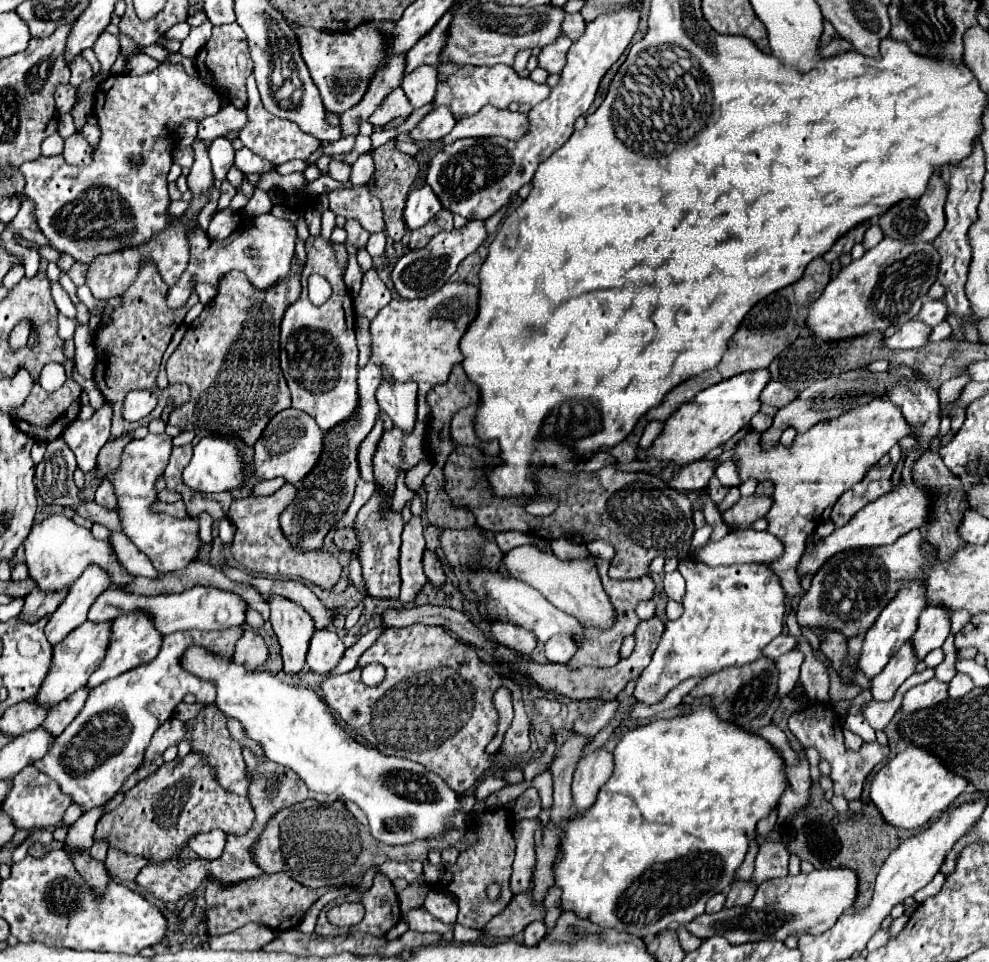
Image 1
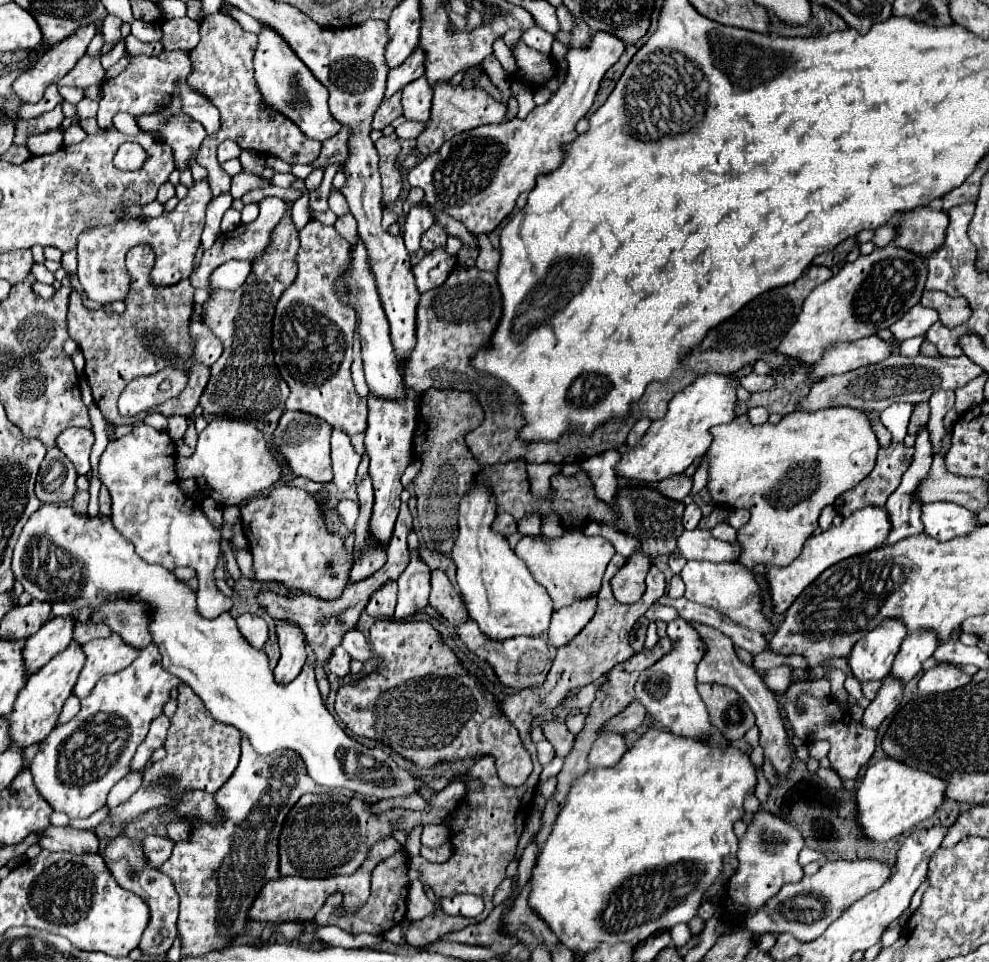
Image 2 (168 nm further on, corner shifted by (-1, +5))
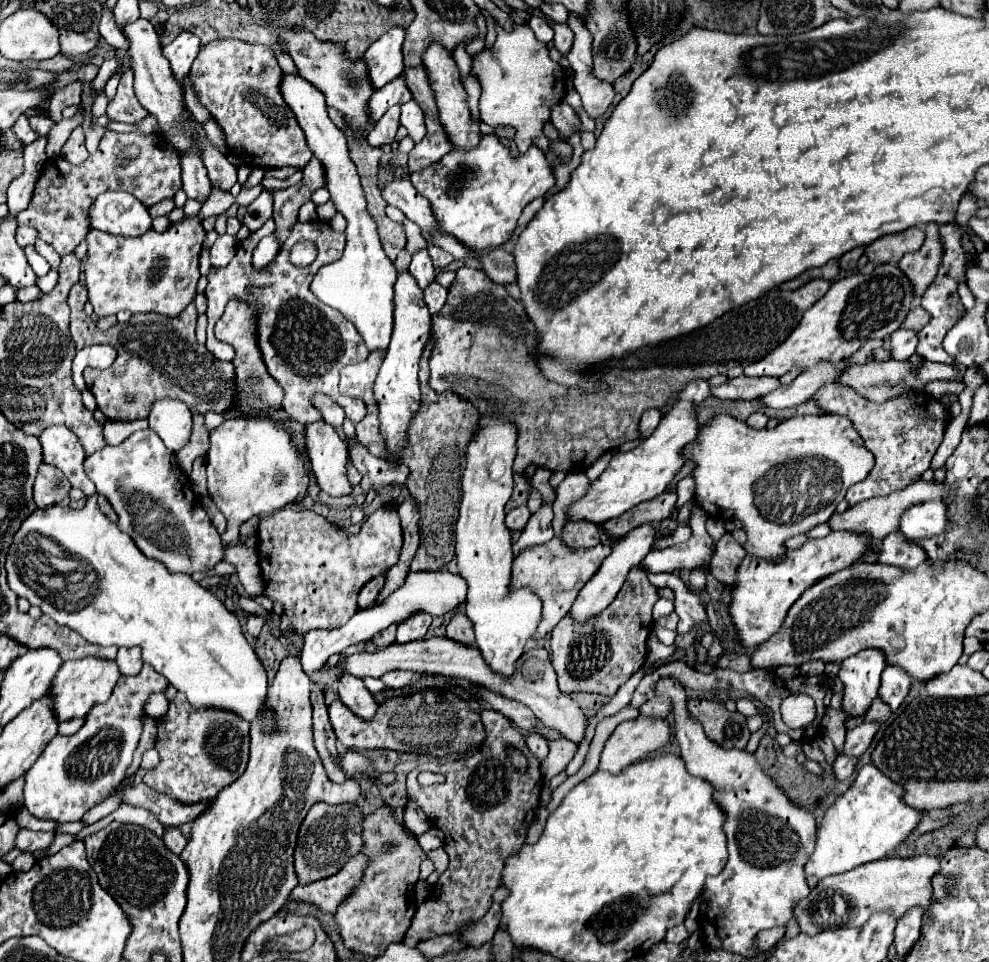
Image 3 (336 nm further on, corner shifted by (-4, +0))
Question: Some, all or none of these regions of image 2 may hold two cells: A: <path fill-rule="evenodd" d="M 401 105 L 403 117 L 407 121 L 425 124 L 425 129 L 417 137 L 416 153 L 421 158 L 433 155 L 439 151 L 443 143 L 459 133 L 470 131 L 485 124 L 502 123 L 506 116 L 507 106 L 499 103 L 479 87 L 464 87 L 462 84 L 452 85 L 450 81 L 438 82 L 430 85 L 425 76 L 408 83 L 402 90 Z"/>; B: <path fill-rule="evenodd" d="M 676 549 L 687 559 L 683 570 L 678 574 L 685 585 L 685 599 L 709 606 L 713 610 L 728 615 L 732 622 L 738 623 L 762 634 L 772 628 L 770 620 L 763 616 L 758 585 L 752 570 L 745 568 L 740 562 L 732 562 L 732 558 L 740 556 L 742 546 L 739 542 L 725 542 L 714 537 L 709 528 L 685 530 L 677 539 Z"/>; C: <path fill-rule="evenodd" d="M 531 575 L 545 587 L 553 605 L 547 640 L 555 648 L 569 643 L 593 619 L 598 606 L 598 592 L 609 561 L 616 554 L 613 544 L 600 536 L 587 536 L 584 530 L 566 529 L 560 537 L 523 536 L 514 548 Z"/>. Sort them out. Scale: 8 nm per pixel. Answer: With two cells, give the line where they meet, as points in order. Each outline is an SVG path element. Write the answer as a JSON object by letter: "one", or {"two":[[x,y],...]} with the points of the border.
{"A":{"two":[[430,85],[430,113],[426,122]]},"B":{"two":[[688,560],[699,559],[711,562],[731,562]]},"C":{"two":[[597,594],[578,599],[554,610]]}}

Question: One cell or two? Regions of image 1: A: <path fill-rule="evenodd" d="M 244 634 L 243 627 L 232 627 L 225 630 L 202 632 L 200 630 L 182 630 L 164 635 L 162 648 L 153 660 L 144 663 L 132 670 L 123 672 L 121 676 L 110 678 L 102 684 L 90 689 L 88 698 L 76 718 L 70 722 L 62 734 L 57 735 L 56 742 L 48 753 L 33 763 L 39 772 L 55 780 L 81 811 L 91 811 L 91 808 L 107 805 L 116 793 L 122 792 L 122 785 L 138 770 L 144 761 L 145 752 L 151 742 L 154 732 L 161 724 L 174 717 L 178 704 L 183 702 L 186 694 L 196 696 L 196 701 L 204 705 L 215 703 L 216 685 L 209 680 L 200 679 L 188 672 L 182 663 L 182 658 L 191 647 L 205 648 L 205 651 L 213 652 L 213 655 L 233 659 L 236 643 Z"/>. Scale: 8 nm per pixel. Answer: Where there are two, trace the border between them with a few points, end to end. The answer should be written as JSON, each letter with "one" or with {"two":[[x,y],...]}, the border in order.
{"A":"one"}

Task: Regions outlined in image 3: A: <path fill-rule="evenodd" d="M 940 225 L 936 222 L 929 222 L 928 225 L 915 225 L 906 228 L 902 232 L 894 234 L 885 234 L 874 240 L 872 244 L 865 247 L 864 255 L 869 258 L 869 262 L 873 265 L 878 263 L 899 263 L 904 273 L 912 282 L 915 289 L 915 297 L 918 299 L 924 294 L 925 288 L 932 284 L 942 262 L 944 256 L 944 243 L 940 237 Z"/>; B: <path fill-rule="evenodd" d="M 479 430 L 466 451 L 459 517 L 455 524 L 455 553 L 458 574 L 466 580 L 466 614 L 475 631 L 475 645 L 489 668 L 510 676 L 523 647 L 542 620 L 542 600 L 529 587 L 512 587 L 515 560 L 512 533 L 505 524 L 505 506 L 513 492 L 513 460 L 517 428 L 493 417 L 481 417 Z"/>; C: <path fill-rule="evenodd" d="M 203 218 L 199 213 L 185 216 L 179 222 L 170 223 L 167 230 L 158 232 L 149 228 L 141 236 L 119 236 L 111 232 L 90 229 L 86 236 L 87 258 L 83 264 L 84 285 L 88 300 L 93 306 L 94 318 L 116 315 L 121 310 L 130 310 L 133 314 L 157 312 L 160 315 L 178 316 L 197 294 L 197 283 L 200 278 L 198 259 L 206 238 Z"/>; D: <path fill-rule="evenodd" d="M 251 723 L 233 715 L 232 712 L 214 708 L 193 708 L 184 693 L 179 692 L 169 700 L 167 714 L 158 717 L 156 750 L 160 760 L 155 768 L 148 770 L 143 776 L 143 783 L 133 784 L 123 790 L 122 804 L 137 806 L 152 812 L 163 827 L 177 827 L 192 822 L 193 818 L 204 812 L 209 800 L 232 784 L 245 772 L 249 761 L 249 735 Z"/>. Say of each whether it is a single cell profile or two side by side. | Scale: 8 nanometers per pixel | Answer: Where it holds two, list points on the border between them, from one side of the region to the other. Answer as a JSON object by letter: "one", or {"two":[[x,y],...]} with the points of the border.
{"A":{"two":[[924,226],[922,243],[917,249],[905,252],[899,258],[899,262]]},"B":"one","C":"one","D":{"two":[[142,783],[146,783],[181,803],[189,804],[208,801]]}}

